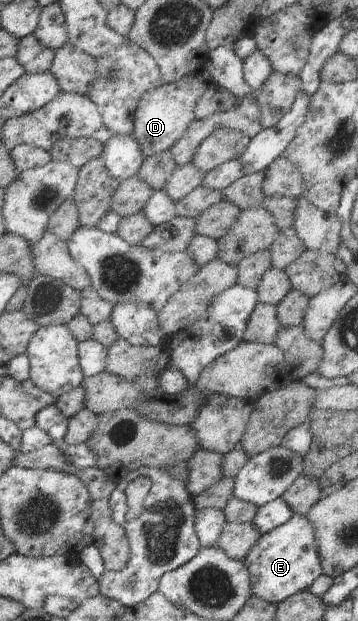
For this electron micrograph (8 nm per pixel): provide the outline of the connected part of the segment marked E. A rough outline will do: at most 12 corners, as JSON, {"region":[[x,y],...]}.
{"region":[[298,513],[261,534],[243,563],[251,594],[275,605],[323,574]]}

